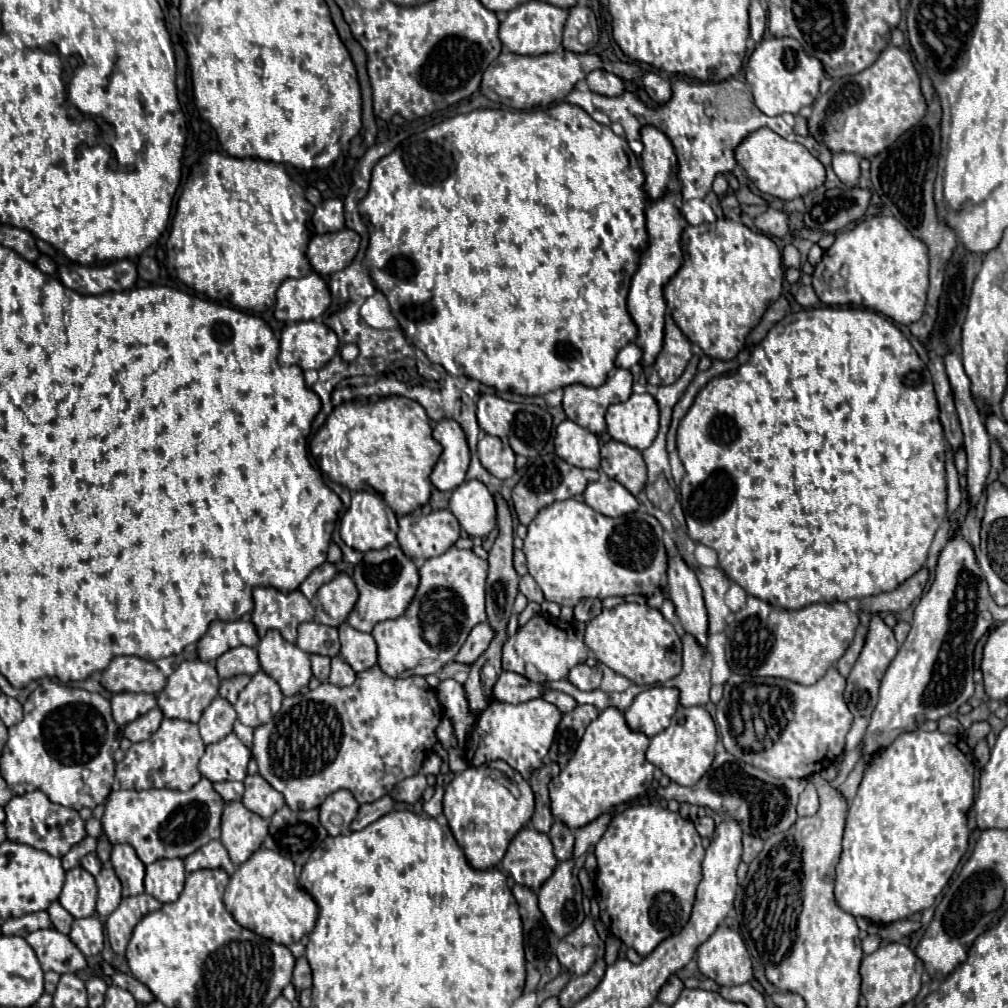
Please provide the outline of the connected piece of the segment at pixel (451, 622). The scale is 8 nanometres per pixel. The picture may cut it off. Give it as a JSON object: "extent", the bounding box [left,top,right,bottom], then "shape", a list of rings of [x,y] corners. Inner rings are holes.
{"extent":[373,546,487,678],"shape":[[[451,546],[445,554],[427,558],[419,568],[421,582],[417,594],[403,616],[395,620],[383,620],[373,628],[377,642],[379,666],[391,678],[409,674],[435,674],[445,664],[455,660],[461,646],[475,624],[485,622],[485,578],[487,562],[475,556],[471,550],[459,550]]]}

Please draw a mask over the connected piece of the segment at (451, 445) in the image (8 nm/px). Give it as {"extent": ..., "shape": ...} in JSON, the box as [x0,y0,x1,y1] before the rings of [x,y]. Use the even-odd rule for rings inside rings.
{"extent":[431,420,469,490],"shape":[[[443,420],[433,428],[433,438],[443,446],[443,452],[431,472],[431,484],[441,490],[453,490],[465,480],[469,466],[469,448],[465,434],[457,422]]]}

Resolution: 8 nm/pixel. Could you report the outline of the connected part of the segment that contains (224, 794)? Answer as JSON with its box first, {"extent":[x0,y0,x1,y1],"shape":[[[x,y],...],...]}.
{"extent":[213,782,243,802],"shape":[[[215,782],[213,788],[225,802],[241,800],[243,796],[243,782]]]}

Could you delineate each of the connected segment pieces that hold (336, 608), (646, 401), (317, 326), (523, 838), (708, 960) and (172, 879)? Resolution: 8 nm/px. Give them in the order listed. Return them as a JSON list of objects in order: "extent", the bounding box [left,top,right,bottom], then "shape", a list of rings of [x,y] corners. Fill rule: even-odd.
[{"extent":[313,574,357,626],"shape":[[[337,574],[331,582],[323,584],[319,588],[319,594],[315,594],[313,602],[315,606],[321,606],[321,610],[327,614],[329,620],[315,620],[319,624],[327,626],[341,626],[357,602],[357,588],[355,582],[347,574]]]},{"extent":[607,394,659,450],"shape":[[[631,394],[627,402],[607,408],[607,434],[617,442],[645,450],[657,436],[659,410],[651,394]]]},{"extent":[279,322,339,370],"shape":[[[293,322],[283,328],[279,348],[279,364],[319,370],[339,352],[339,340],[323,322]]]},{"extent":[501,826,557,892],"shape":[[[527,826],[511,840],[501,864],[517,884],[531,886],[531,890],[537,892],[539,886],[553,874],[557,858],[549,836]]]},{"extent":[697,926,753,986],"shape":[[[719,926],[699,948],[697,948],[697,966],[703,976],[715,980],[719,986],[737,986],[753,978],[751,960],[741,936],[727,926]]]},{"extent":[145,860,185,902],"shape":[[[159,860],[145,870],[145,892],[159,902],[175,902],[185,884],[183,860]]]}]

